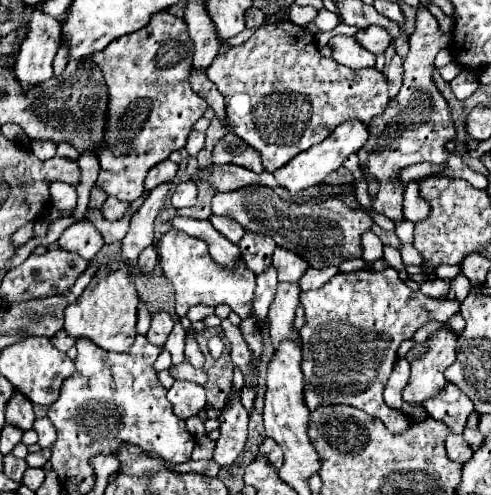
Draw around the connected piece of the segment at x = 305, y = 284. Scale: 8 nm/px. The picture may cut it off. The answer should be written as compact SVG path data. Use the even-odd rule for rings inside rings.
M309 268L303 278L299 280L299 286L301 290L311 290L311 288L321 288L327 280L331 280L339 270L337 268L323 268L323 270L315 270L315 268Z

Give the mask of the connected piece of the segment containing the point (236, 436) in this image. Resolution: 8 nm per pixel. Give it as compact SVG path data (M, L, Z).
M239 392L235 396L229 396L219 416L221 436L215 442L215 452L213 452L213 460L219 466L231 466L233 460L243 452L247 440L247 420L249 412L243 408Z

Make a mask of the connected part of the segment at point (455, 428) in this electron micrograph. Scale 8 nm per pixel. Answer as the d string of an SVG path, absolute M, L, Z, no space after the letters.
M447 384L443 392L427 398L423 408L433 420L443 422L453 434L463 434L467 416L473 412L473 404L455 384Z

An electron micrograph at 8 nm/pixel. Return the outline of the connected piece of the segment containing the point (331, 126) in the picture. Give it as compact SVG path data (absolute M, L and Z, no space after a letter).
M289 20L261 24L247 42L215 56L207 76L225 96L229 126L249 146L261 152L267 172L275 172L297 154L323 142L343 120L359 118L367 124L371 118L383 114L389 102L387 80L377 68L351 70L337 64L333 58L321 56L315 36L307 28L301 28Z

